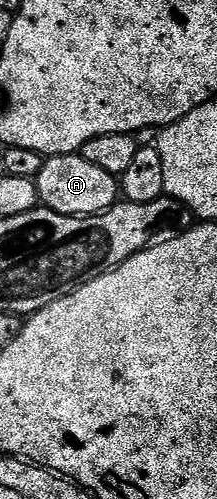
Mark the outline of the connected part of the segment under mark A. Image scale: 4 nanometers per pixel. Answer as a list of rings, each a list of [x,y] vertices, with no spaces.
[[[82,153],[50,155],[35,178],[35,187],[40,203],[46,209],[74,218],[105,212],[121,198],[120,179],[105,172],[105,168],[97,168],[97,164],[89,164],[89,160],[85,160]]]

